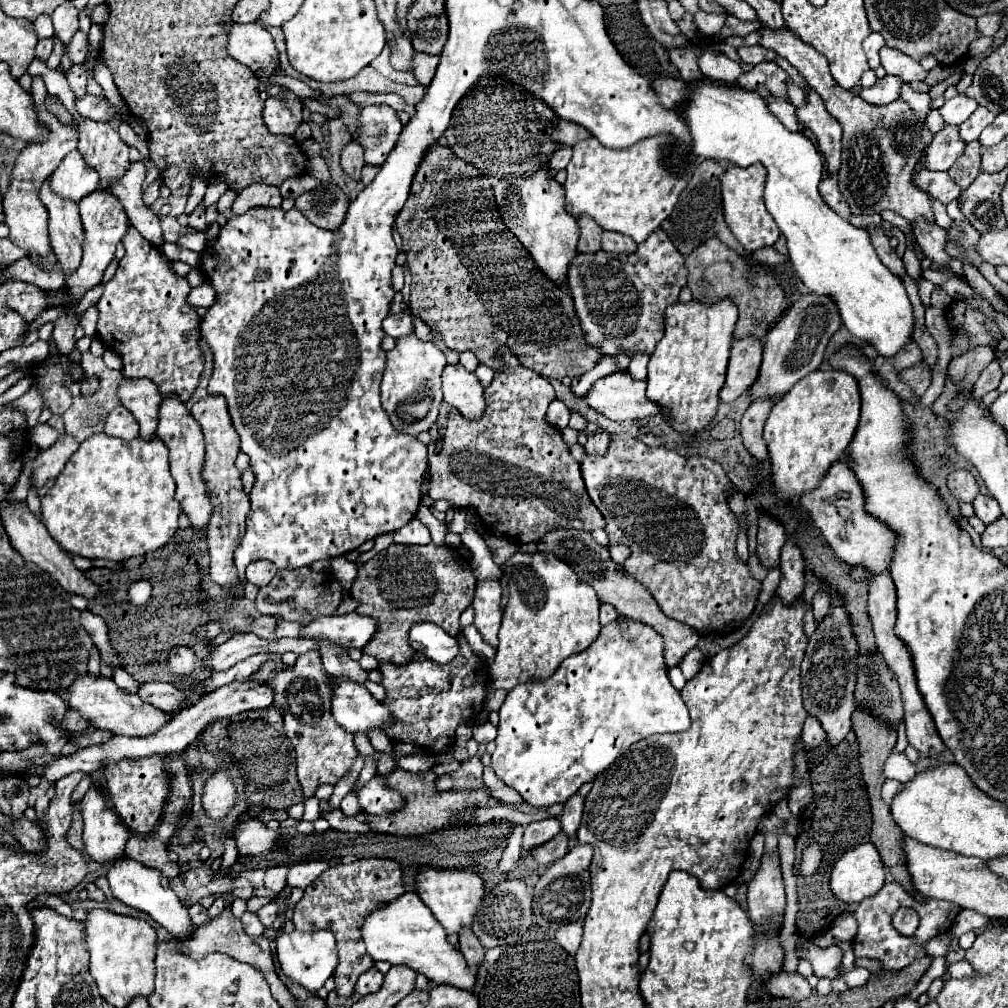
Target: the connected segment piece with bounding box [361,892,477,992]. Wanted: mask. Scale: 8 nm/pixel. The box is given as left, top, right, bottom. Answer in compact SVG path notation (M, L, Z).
M405 892L395 902L371 912L365 918L361 932L367 952L373 960L405 964L415 972L427 976L433 984L449 984L473 992L477 982L477 966L469 966L461 950L447 942L447 932L415 892Z

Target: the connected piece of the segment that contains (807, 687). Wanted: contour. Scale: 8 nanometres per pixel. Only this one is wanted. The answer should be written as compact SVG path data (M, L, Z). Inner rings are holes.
M835 606L809 638L809 646L801 664L803 706L811 716L819 720L819 724L827 732L827 742L831 744L831 748L839 746L851 730L851 714L855 710L855 664L857 640L851 632L851 620L843 606Z

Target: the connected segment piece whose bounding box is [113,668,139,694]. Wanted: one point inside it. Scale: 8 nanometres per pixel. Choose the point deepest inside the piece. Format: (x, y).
(126, 681)

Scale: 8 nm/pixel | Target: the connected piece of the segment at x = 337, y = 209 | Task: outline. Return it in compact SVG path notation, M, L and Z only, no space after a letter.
M321 184L319 188L301 194L295 200L295 208L301 210L309 222L319 228L335 230L343 224L347 214L349 198L337 184Z

